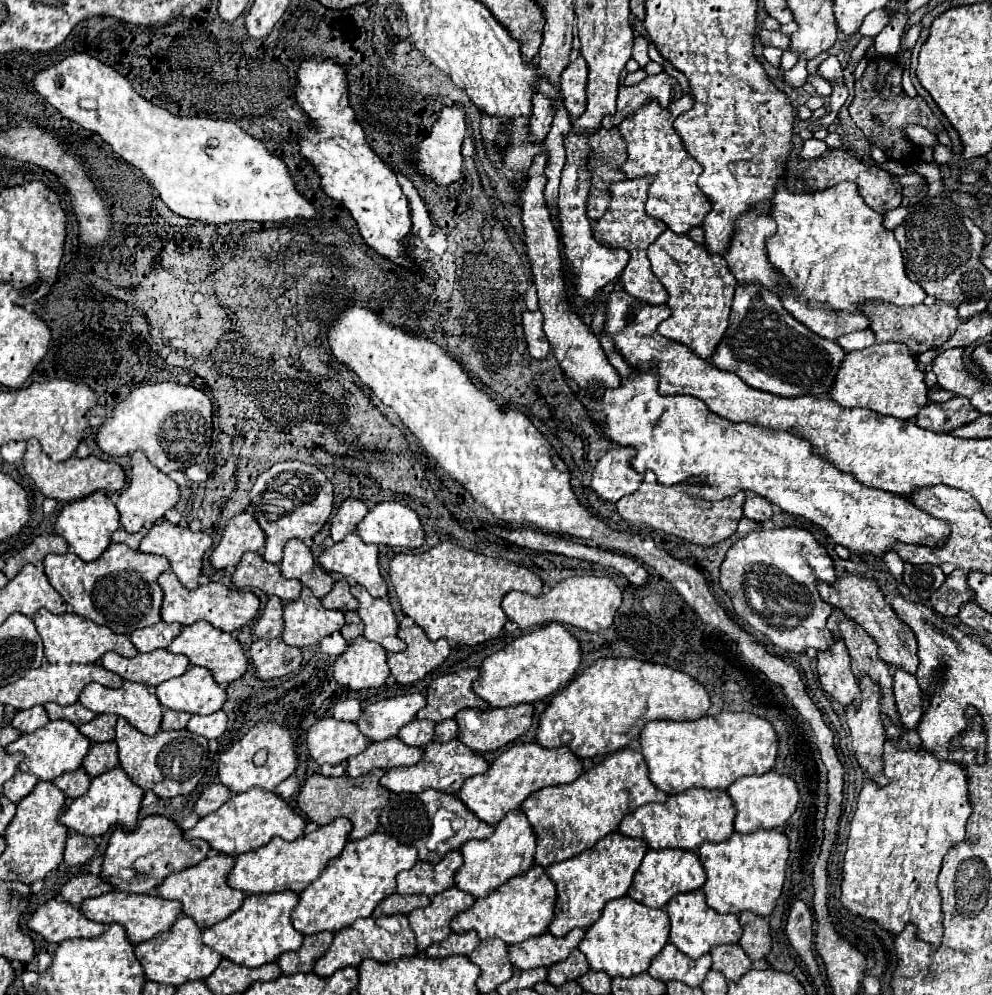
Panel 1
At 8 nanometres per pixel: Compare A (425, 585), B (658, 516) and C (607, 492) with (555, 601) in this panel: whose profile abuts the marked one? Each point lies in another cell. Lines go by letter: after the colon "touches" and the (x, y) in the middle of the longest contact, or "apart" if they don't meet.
A: touches (511, 591)
B: apart
C: apart

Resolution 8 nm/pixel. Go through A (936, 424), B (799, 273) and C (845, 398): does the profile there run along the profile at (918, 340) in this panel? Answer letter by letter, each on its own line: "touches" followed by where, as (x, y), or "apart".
A: apart
B: touches (885, 302)
C: touches (898, 342)

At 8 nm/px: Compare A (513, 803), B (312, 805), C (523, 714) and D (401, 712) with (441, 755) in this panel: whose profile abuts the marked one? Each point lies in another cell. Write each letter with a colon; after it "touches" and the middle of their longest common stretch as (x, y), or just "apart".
A: touches (470, 778)
B: touches (383, 785)
C: touches (466, 746)
D: apart

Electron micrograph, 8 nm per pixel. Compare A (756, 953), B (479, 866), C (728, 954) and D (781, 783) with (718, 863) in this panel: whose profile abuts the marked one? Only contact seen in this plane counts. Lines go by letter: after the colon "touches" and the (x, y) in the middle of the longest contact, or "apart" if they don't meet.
A: touches (753, 913)
B: apart
C: apart
D: touches (756, 830)

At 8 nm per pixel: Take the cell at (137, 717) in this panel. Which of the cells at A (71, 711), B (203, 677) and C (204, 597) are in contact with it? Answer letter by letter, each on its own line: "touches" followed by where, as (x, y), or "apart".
A: touches (86, 708)
B: touches (157, 699)
C: apart

